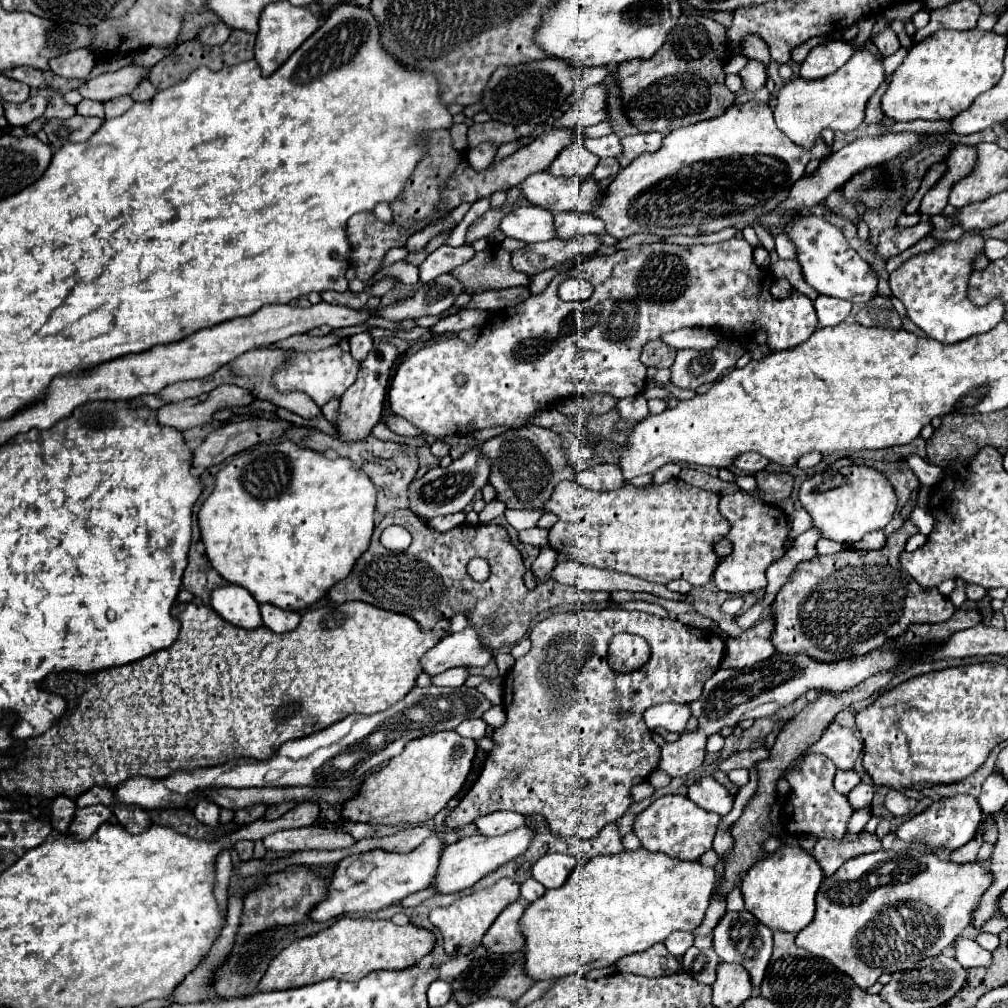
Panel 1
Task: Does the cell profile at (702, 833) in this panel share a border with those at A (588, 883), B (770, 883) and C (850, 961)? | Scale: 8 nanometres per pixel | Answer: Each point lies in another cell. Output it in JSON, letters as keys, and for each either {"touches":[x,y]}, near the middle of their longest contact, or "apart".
{"A":{"touches":[668,854]},"B":"apart","C":"apart"}

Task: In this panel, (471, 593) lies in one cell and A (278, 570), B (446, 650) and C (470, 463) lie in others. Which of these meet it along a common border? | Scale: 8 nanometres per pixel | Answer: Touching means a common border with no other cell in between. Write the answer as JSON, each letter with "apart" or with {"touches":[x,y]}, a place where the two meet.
{"A":{"touches":[356,559]},"B":{"touches":[481,636]},"C":{"touches":[416,515]}}

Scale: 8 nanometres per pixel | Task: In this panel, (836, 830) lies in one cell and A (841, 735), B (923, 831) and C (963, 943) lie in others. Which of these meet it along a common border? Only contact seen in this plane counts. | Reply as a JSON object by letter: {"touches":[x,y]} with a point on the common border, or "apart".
{"A":{"touches":[827,757]},"B":"apart","C":"apart"}

